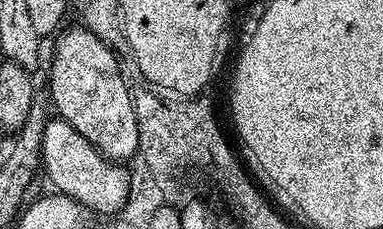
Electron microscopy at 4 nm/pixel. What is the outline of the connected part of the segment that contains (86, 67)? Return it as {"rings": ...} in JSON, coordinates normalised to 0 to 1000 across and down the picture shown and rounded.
{"rings":[[[217,109],[167,135],[146,157],[138,279],[123,323],[136,480],[277,694],[337,703],[326,694],[363,659],[363,546],[352,546],[342,380],[316,328],[308,245]]]}

